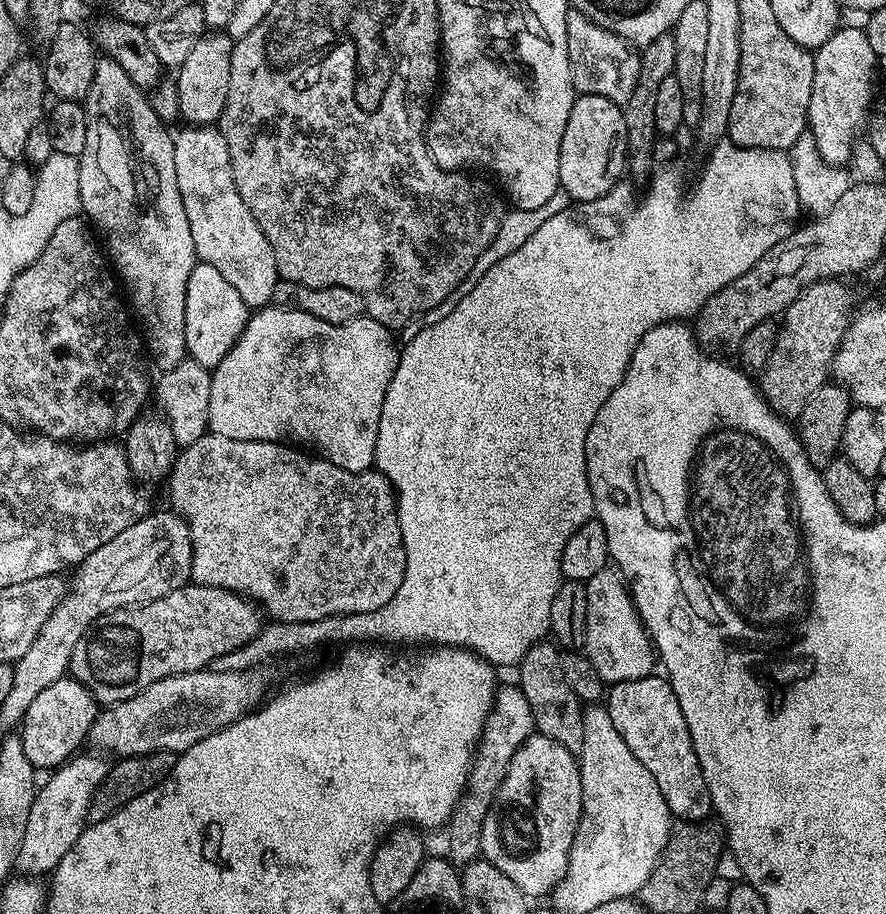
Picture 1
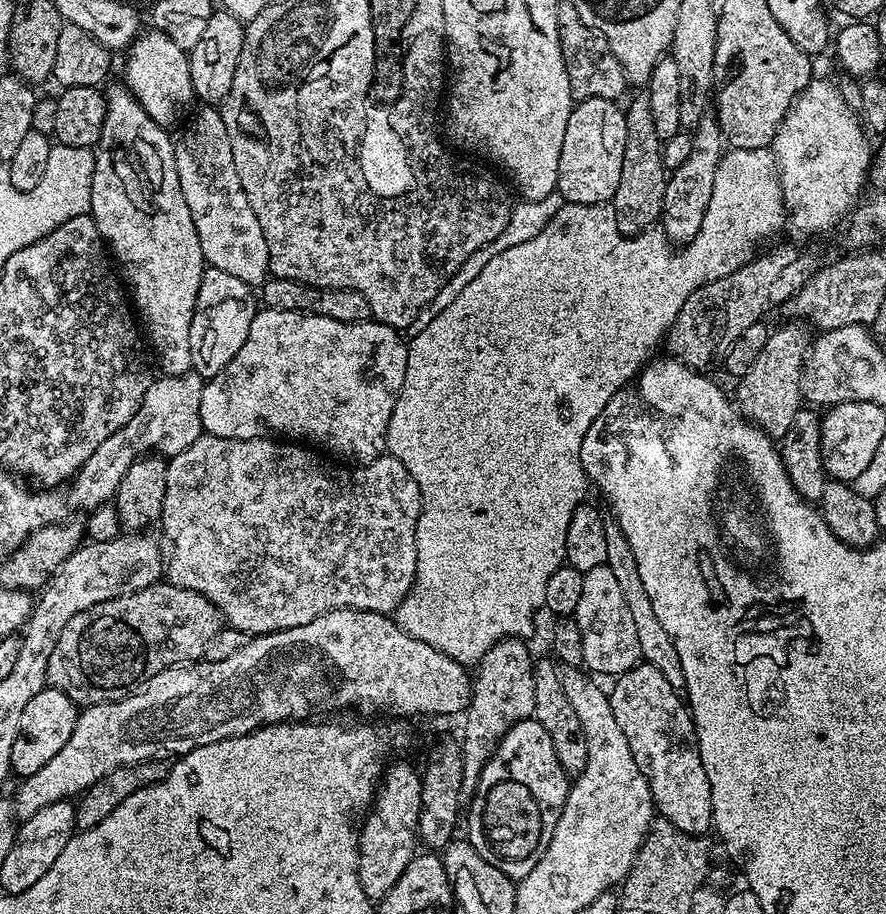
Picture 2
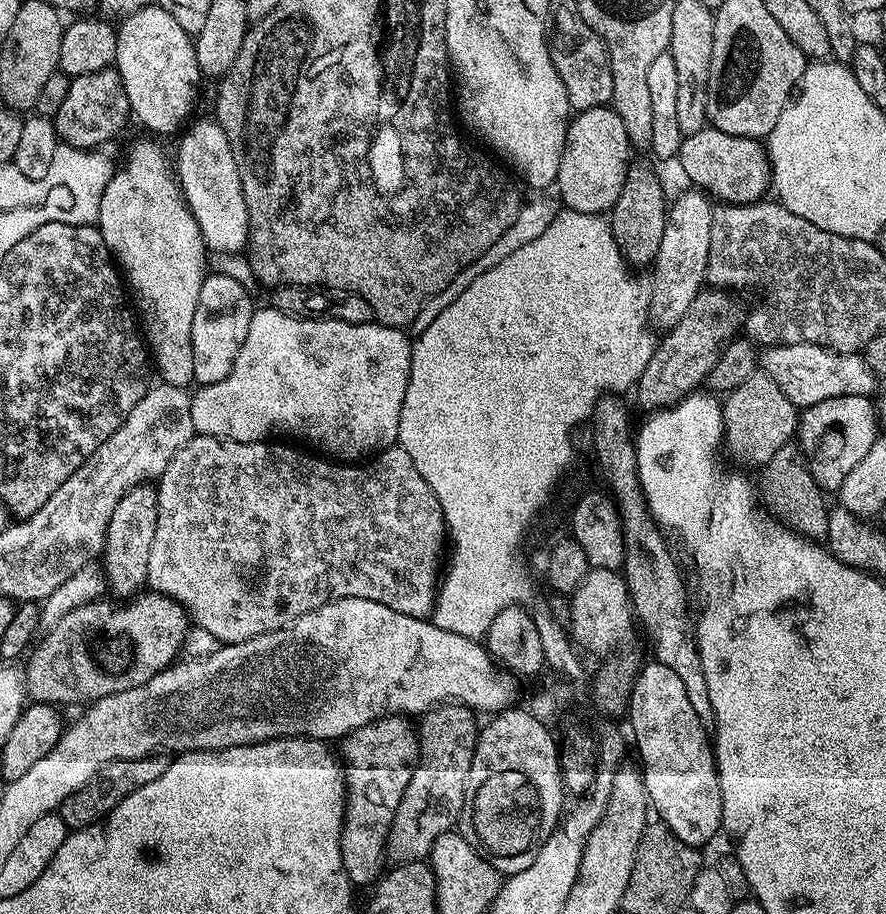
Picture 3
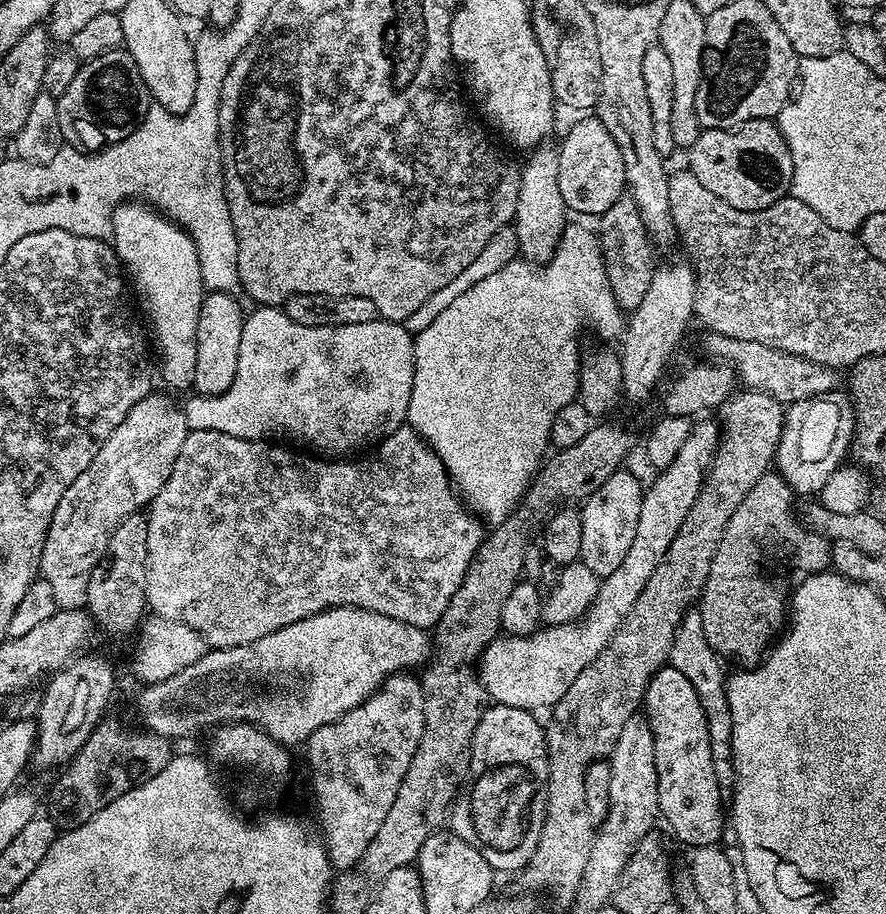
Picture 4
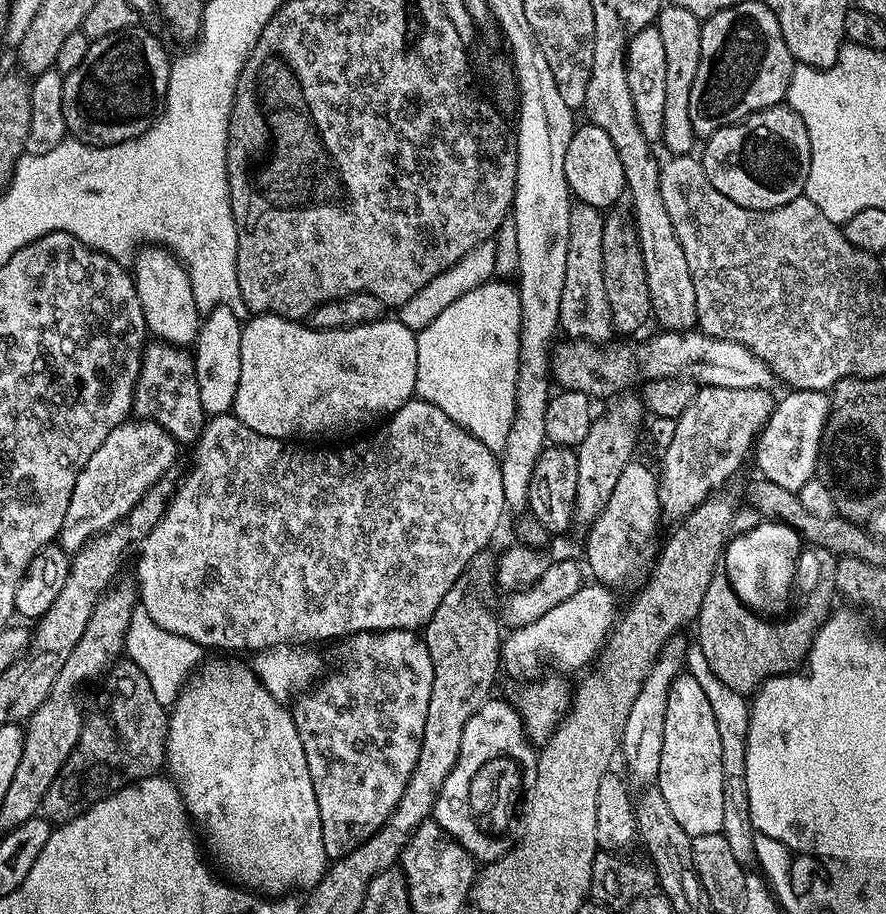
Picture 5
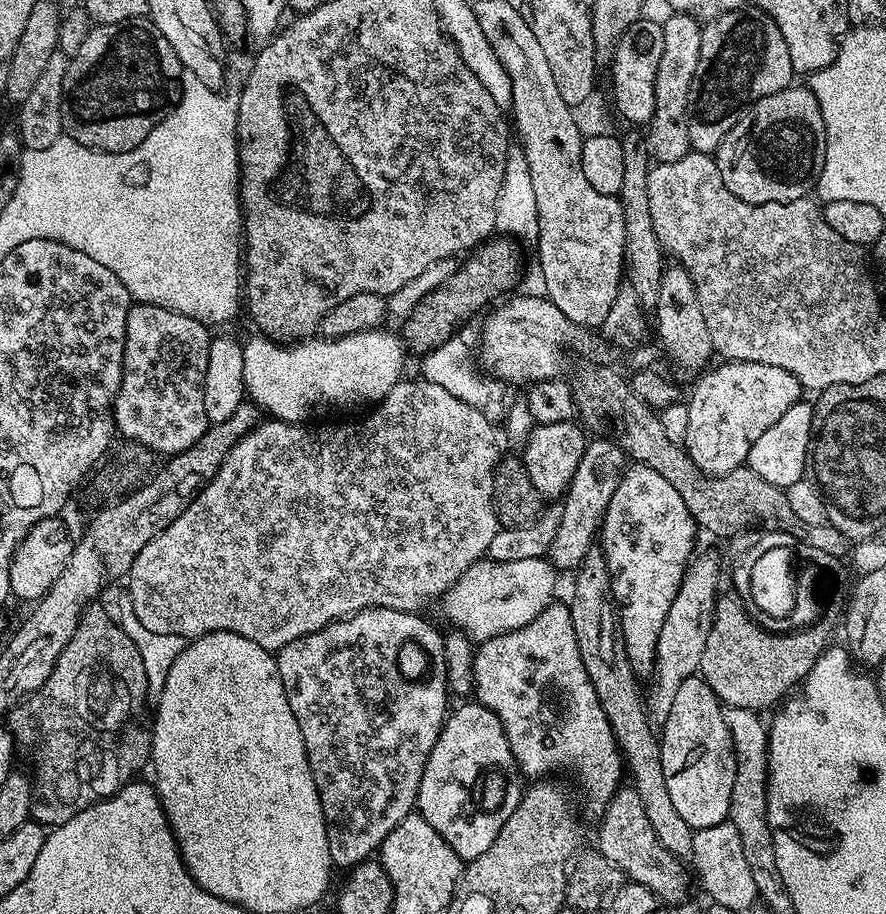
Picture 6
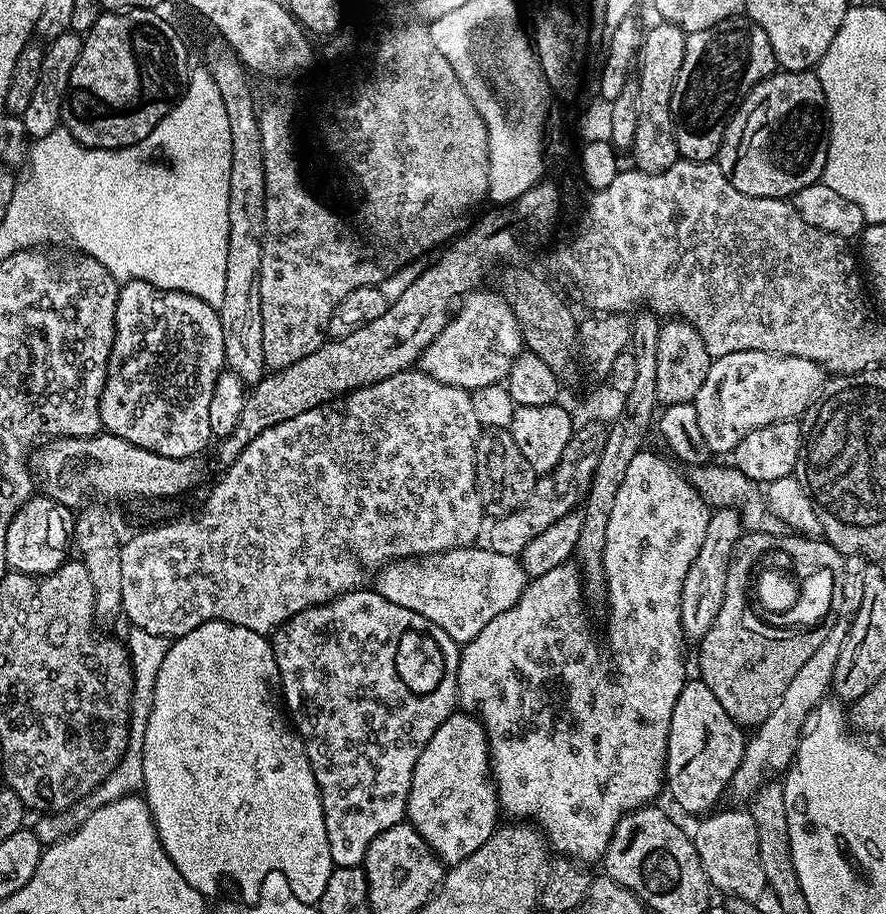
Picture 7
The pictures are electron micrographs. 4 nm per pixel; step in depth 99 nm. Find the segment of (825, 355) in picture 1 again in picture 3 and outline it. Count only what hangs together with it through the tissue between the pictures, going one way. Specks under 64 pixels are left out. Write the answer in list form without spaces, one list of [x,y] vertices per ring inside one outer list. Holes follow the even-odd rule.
[[[762,370],[752,373],[742,386],[727,393],[722,404],[724,410],[723,451],[728,452],[740,464],[757,464],[763,466],[774,458],[777,450],[782,450],[797,435],[798,409],[796,405],[778,390],[778,382]]]

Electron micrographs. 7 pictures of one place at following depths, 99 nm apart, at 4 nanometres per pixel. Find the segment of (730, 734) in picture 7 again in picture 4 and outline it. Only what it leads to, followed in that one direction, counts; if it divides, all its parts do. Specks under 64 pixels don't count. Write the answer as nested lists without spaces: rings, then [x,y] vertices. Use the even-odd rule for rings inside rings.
[[[671,666],[659,668],[654,674],[654,678],[650,678],[648,689],[642,701],[643,715],[648,718],[648,725],[654,736],[654,762],[656,763],[656,773],[658,774],[658,802],[660,803],[660,816],[666,823],[672,827],[672,832],[681,840],[682,843],[688,844],[689,849],[701,848],[707,844],[719,845],[720,835],[726,832],[726,812],[720,809],[720,796],[722,789],[718,786],[718,778],[714,774],[714,758],[710,754],[710,730],[706,726],[706,714],[702,710],[702,702],[698,702],[698,693],[694,691],[694,686],[690,686],[690,682],[679,670],[674,670]]]

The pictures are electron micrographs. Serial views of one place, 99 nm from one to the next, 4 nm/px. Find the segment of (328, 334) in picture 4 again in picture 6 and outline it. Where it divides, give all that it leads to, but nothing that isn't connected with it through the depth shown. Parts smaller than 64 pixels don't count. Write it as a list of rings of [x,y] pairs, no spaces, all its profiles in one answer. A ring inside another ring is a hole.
[[[377,330],[375,332],[359,332],[358,334],[350,334],[343,336],[337,340],[327,338],[309,338],[299,342],[277,342],[269,340],[263,334],[255,334],[249,340],[243,341],[244,346],[244,391],[247,399],[263,410],[273,420],[283,420],[286,424],[304,424],[311,416],[316,416],[319,412],[324,412],[327,408],[356,408],[359,404],[368,404],[367,406],[375,405],[377,402],[384,399],[386,394],[390,394],[390,390],[395,384],[399,384],[404,372],[404,352],[406,353],[405,345],[402,343],[401,337],[396,336],[392,332],[384,332],[385,330]]]

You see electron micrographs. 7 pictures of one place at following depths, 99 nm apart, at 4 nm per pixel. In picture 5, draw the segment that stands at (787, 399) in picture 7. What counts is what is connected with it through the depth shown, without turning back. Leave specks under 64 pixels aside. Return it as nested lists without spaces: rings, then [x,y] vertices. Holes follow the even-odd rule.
[[[701,387],[676,421],[670,443],[664,446],[658,476],[660,511],[665,521],[679,522],[727,482],[751,453],[757,436],[775,408],[767,389],[727,390]]]

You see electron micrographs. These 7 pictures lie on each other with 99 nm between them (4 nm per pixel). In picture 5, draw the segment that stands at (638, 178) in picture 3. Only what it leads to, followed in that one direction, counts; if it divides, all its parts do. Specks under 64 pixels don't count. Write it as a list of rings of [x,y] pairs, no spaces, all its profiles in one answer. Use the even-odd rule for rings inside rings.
[[[612,210],[604,216],[604,229],[602,230],[602,278],[604,279],[604,289],[608,295],[608,305],[610,306],[610,318],[612,319],[613,329],[617,333],[621,332],[621,337],[628,338],[631,332],[636,332],[643,326],[647,320],[653,319],[652,314],[652,299],[650,298],[650,286],[648,285],[648,275],[646,274],[646,266],[642,262],[642,246],[638,242],[638,234],[636,233],[636,221],[631,211],[625,210],[625,212],[616,212],[620,210]]]

